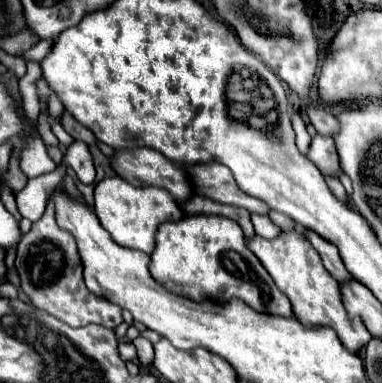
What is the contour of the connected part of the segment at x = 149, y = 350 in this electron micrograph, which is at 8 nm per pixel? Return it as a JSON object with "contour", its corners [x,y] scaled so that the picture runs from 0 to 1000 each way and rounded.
{"contour":[[[356,880],[351,901],[361,911],[361,937],[372,953],[393,953],[403,937],[403,901],[382,880]]]}

